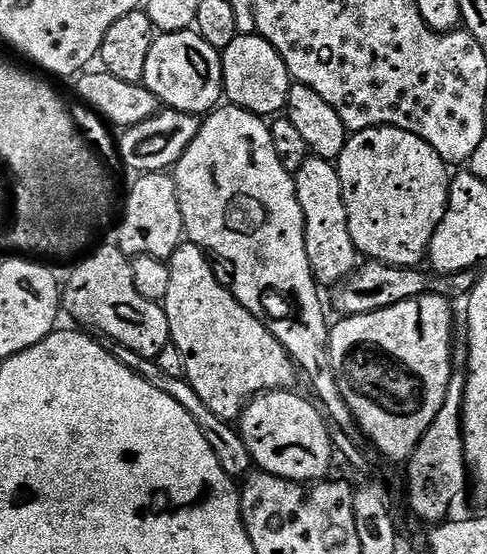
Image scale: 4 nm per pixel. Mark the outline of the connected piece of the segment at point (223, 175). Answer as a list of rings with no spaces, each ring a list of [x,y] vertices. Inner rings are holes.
[[[230,103],[216,108],[202,118],[197,139],[189,143],[185,155],[181,155],[181,159],[173,166],[173,176],[177,199],[181,203],[183,232],[190,244],[201,246],[208,254],[216,253],[221,260],[231,264],[231,269],[235,272],[235,298],[253,316],[264,316],[263,296],[270,289],[275,293],[284,293],[291,300],[295,317],[283,317],[280,321],[268,320],[267,329],[283,344],[302,374],[304,371],[307,375],[315,391],[314,398],[321,404],[326,416],[337,423],[341,431],[358,438],[361,430],[343,398],[339,380],[333,371],[329,320],[327,321],[327,313],[323,310],[323,301],[319,298],[320,286],[316,282],[314,271],[309,267],[309,255],[305,251],[305,219],[301,203],[297,203],[295,179],[281,163],[281,159],[277,159],[268,122],[255,113],[239,109]]]

